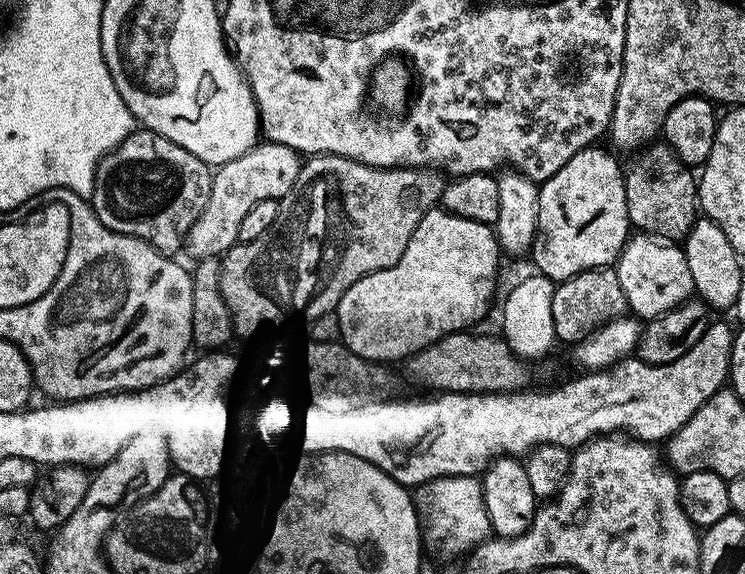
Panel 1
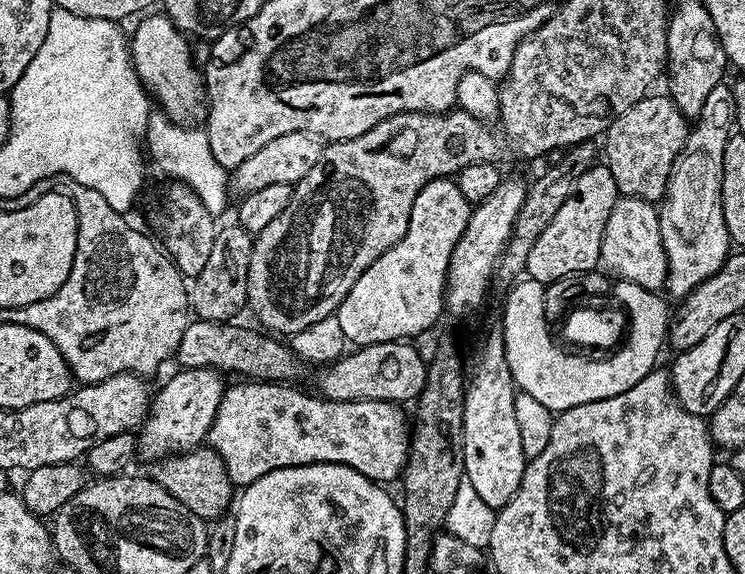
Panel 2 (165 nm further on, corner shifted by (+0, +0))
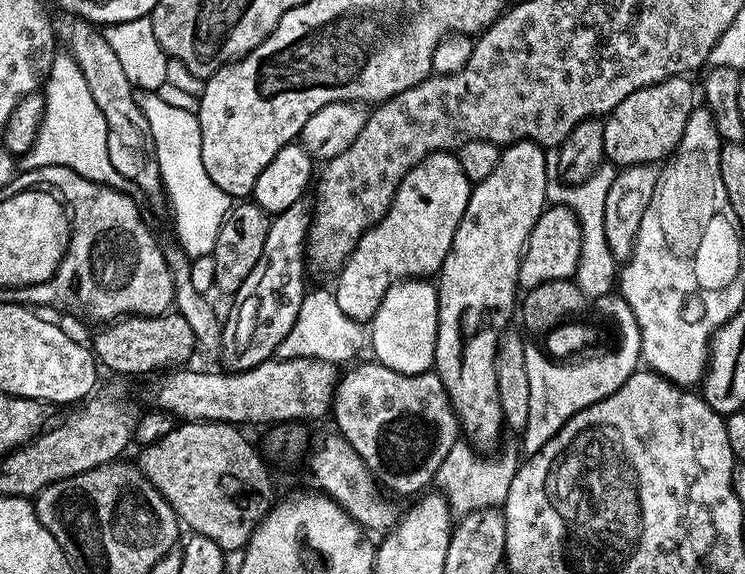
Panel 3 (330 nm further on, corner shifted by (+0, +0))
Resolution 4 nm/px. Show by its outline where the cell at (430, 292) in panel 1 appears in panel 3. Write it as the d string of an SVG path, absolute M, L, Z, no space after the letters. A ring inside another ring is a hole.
M435 152L422 158L402 178L390 210L362 236L335 277L339 308L350 318L370 322L393 284L409 278L435 277L446 262L446 254L450 254L454 230L458 230L458 222L466 214L473 187L452 152Z

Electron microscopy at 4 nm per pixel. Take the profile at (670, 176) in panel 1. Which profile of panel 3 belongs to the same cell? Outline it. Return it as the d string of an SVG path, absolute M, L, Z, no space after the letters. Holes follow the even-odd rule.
M671 76L669 80L663 80L654 86L642 86L642 90L634 90L634 94L628 95L627 98L622 98L622 102L618 102L618 106L614 106L614 110L608 113L604 120L604 155L607 163L615 164L620 168L629 168L635 164L656 164L665 158L671 157L678 146L678 142L682 138L682 134L686 130L686 118L690 118L694 107L694 101L692 101L692 84L690 81L691 79L688 76Z

